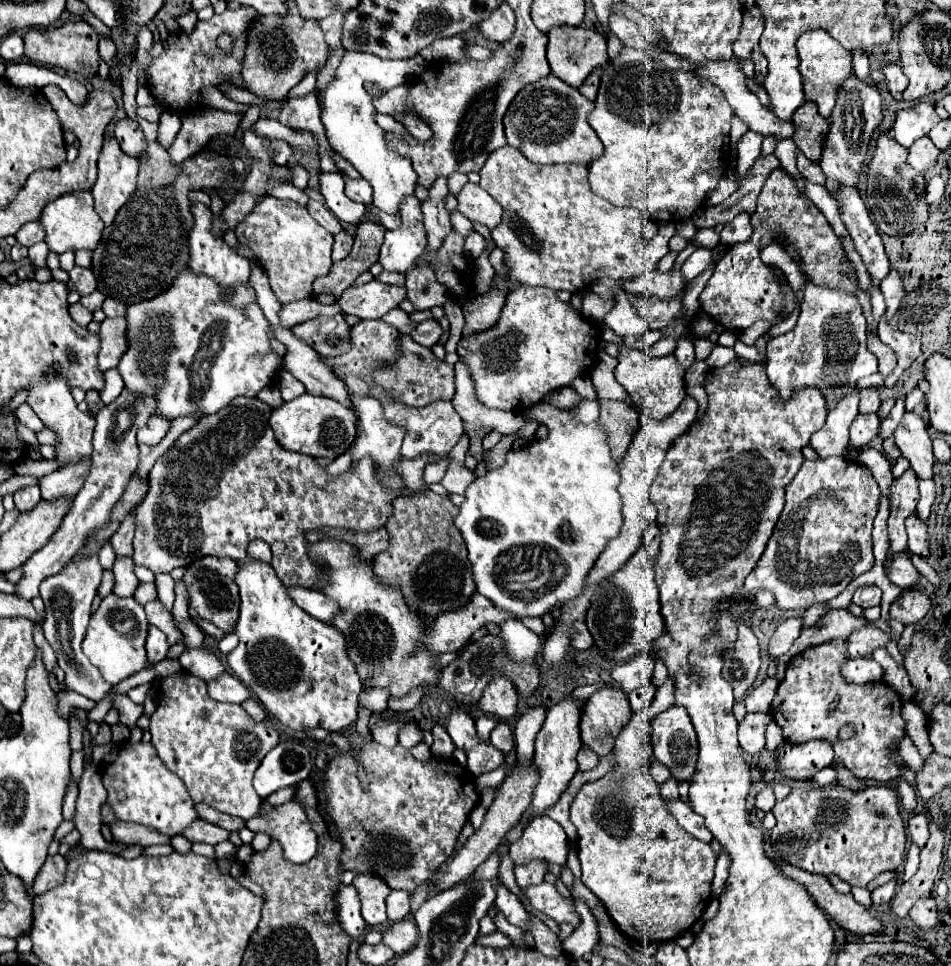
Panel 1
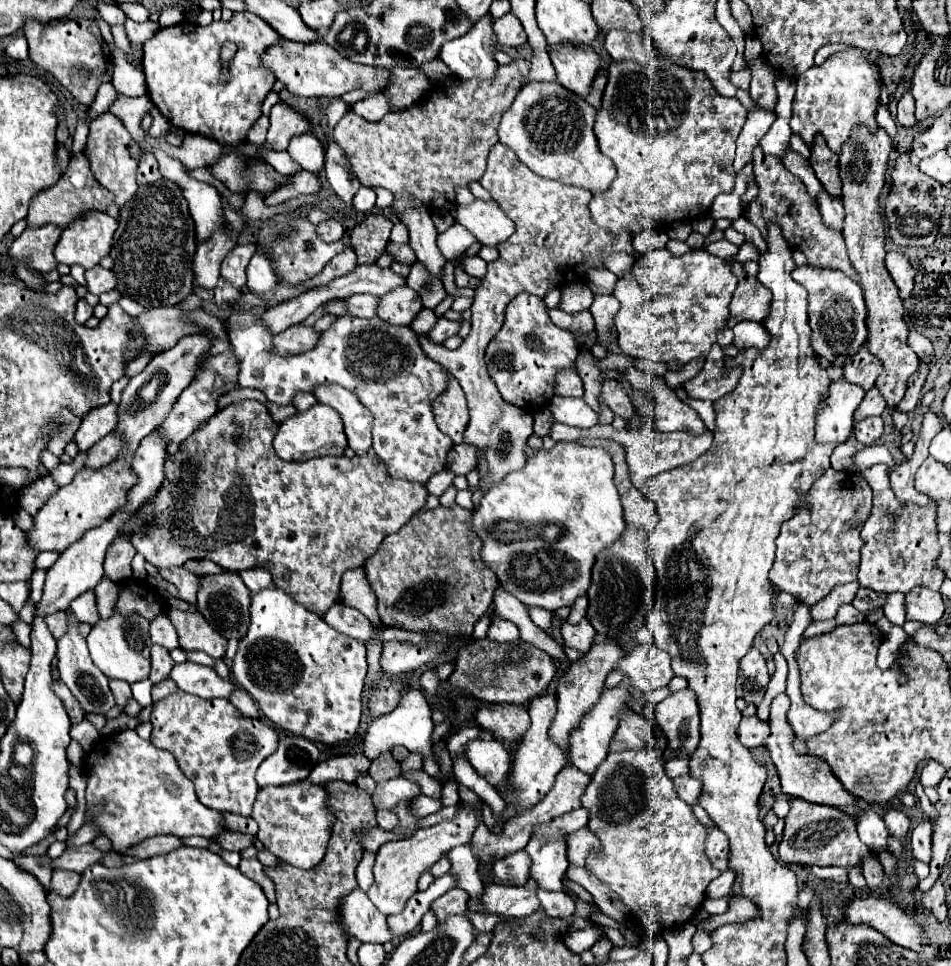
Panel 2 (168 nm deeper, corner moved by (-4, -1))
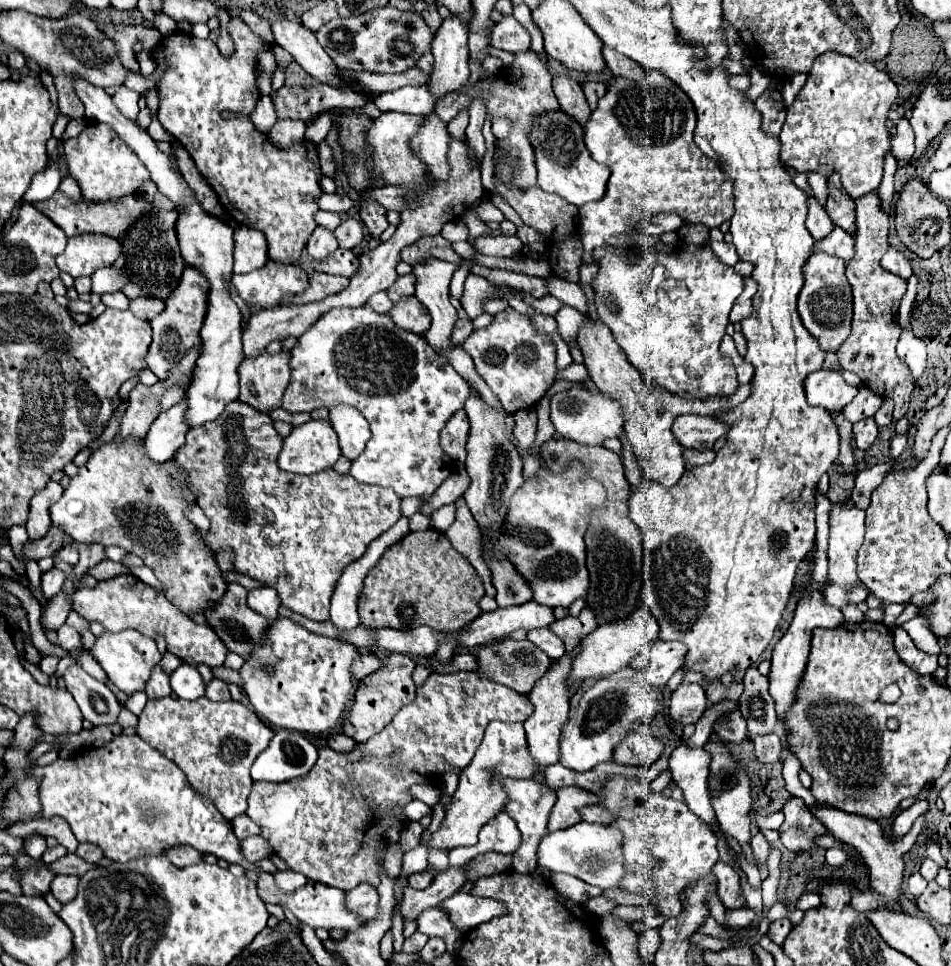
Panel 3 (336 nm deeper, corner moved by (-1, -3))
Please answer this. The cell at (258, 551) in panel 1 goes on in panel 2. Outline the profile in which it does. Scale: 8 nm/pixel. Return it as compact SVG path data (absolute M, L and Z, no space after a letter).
M255 567L255 569L245 569L245 571L239 571L243 583L249 587L249 591L259 591L259 589L265 589L271 585L271 573L267 573L267 569L263 567Z

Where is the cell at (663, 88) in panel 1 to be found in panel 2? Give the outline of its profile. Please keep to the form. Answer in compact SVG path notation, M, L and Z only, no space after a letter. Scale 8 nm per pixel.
M613 61L609 65L609 81L607 81L607 87L605 87L605 93L603 93L603 103L601 103L601 109L597 111L597 119L595 119L595 135L597 135L597 141L599 141L599 147L601 151L615 163L617 167L617 177L615 181L609 185L609 189L605 189L603 193L597 193L593 195L591 199L591 217L597 225L609 229L613 235L621 229L621 227L627 227L633 235L645 231L645 229L667 229L671 223L675 221L691 221L695 219L697 215L703 215L709 211L713 199L719 195L719 193L731 193L733 189L733 181L735 181L735 171L733 171L733 157L735 157L735 141L745 125L745 119L747 119L747 109L737 101L737 99L731 99L731 97L723 97L719 95L711 83L705 79L703 73L699 71L691 71L691 69L685 69L685 67L677 67L675 73L669 73L669 71L649 71L645 69L643 65L639 65L637 61Z

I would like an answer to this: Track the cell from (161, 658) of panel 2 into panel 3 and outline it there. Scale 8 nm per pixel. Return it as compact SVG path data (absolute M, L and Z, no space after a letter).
M156 665L150 681L146 683L146 695L148 695L148 699L162 699L162 697L168 697L170 693L172 693L170 677Z

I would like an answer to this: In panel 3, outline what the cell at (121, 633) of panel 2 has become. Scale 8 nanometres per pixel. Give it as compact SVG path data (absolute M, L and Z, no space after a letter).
M134 629L128 631L118 631L118 633L110 633L106 631L102 637L96 639L96 645L90 651L94 655L94 659L100 663L100 667L106 671L108 679L126 695L132 695L136 691L142 691L146 681L150 679L152 667L160 661L160 653L158 647L152 639L140 635Z

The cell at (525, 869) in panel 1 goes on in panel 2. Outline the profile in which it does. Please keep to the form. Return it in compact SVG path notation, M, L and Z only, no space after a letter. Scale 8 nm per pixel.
M531 837L525 847L525 853L531 857L529 879L537 881L539 889L561 891L563 877L567 871L567 851L561 841L549 841L543 837Z

